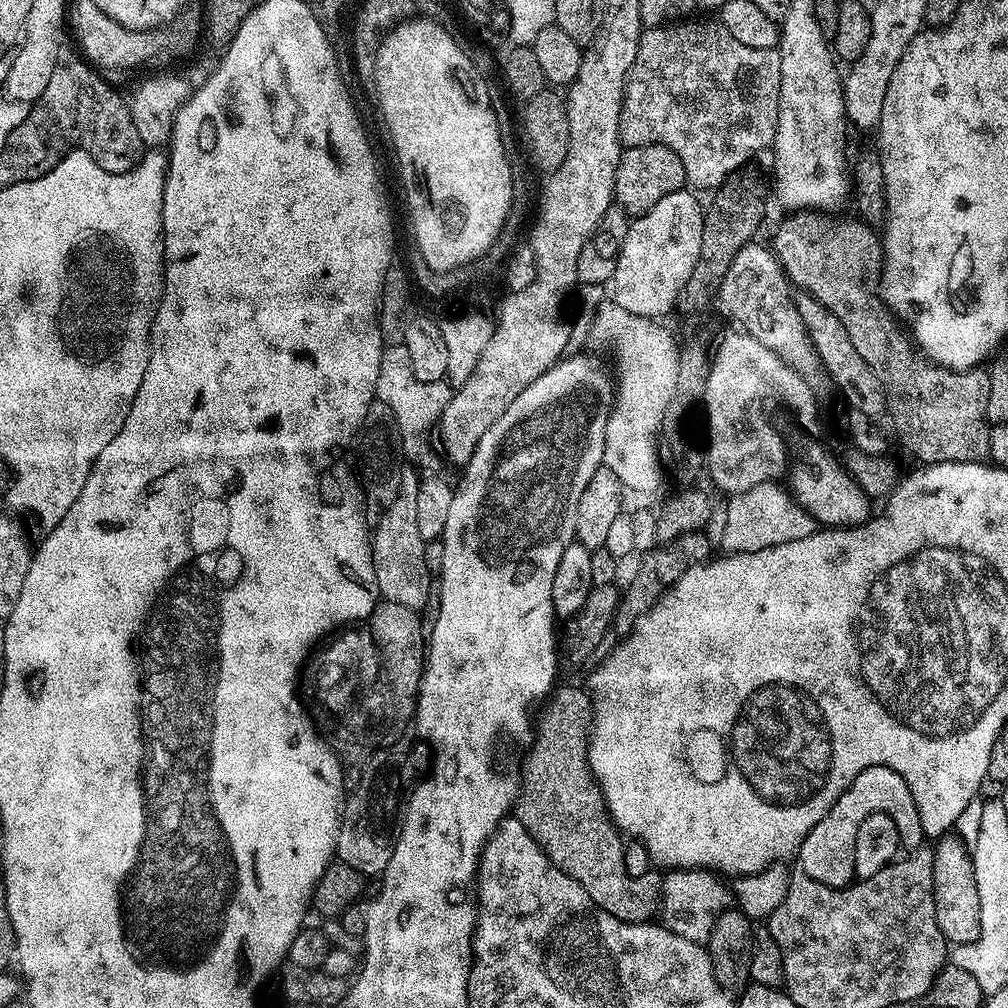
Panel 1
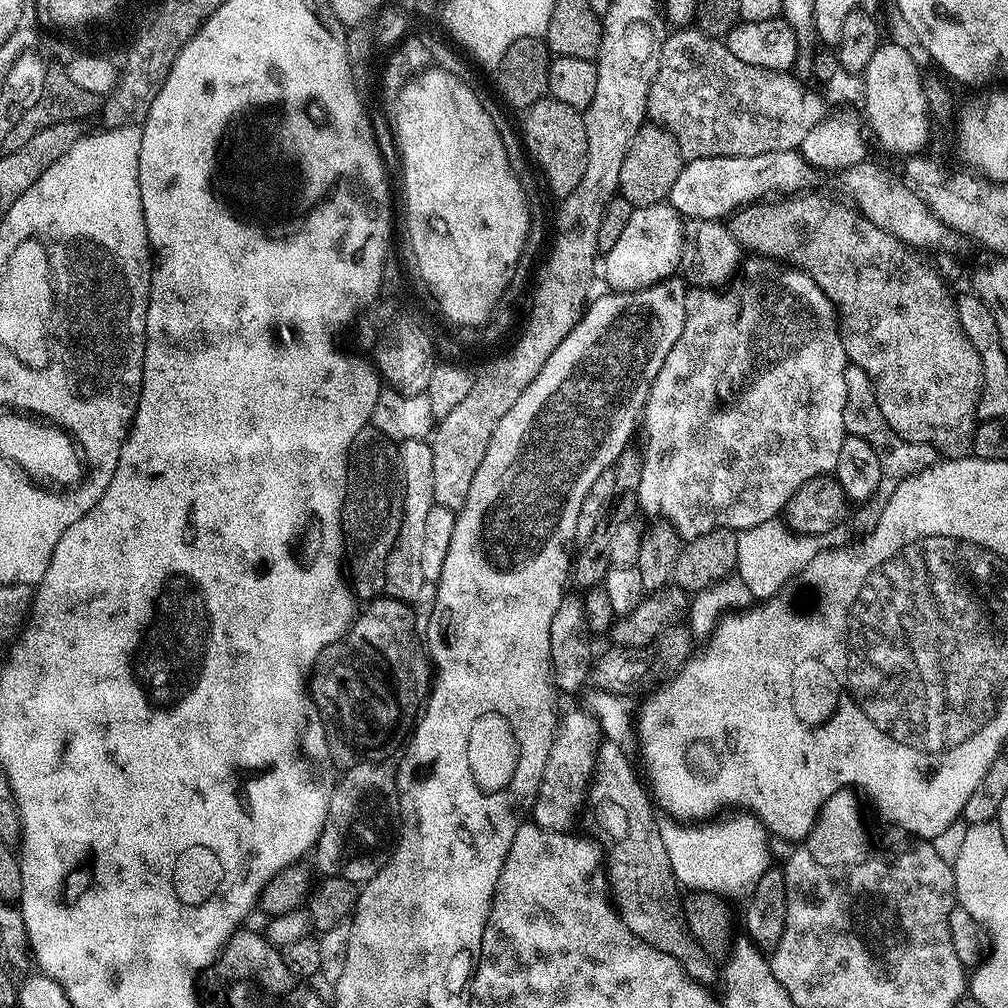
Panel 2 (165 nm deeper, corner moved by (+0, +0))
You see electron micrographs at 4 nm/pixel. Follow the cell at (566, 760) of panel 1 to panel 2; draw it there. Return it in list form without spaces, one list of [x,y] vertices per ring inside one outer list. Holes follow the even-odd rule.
[[[601,739],[596,750],[594,771],[590,779],[590,800],[592,796],[592,808],[600,815],[598,840],[606,849],[608,884],[612,887],[613,897],[611,896],[611,899],[614,901],[614,907],[620,913],[620,921],[635,936],[642,938],[642,942],[654,946],[654,950],[662,950],[662,954],[670,954],[670,958],[683,964],[686,972],[699,984],[712,986],[712,983],[715,980],[717,983],[718,980],[717,961],[711,960],[706,954],[706,950],[702,950],[702,946],[698,946],[698,942],[686,926],[682,892],[678,887],[674,870],[671,869],[666,847],[662,843],[662,837],[659,833],[660,820],[658,815],[656,816],[657,809],[654,807],[649,789],[642,783],[638,772],[638,777],[636,777],[636,772],[632,769],[632,764],[622,749],[624,748],[613,740]]]

